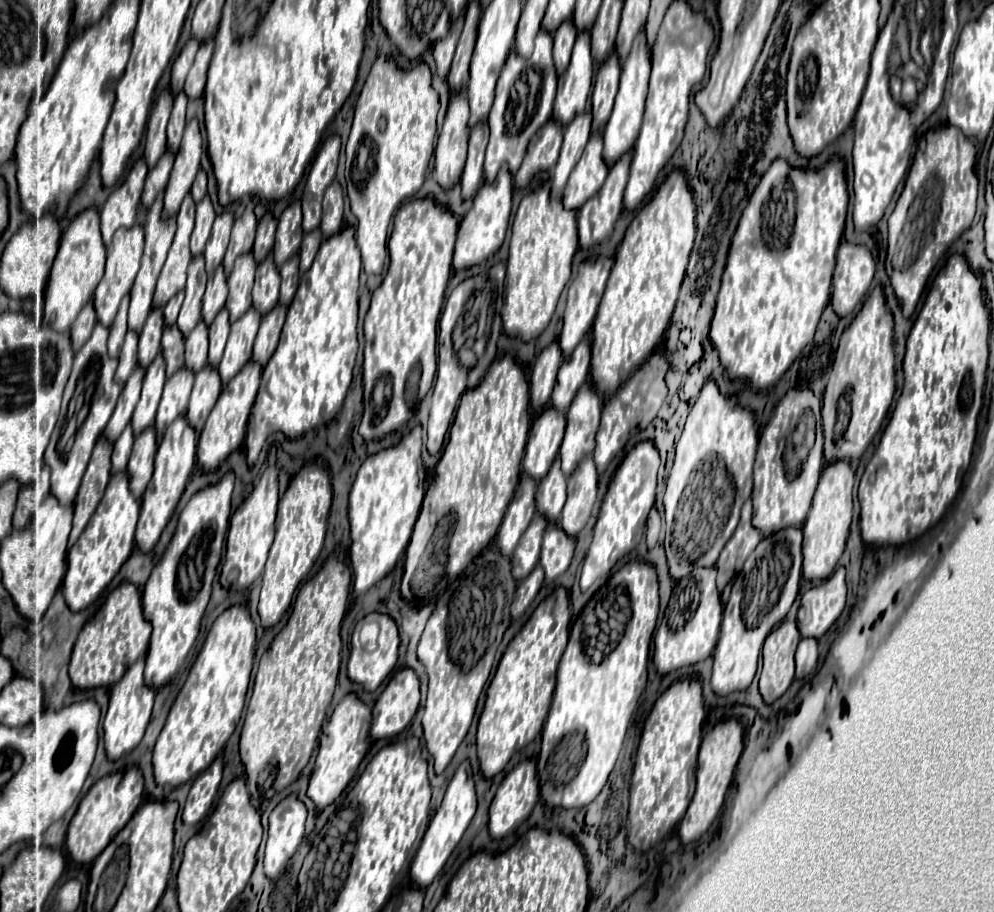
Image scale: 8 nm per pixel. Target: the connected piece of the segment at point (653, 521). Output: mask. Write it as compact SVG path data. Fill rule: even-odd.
M653 508L649 514L649 520L647 520L647 546L649 546L649 550L655 548L657 538L659 538L659 530L661 530L661 516L659 516L657 508Z

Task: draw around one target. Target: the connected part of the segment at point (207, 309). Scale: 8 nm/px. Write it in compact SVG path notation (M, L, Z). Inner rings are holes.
M217 268L217 272L209 278L205 296L203 296L203 322L209 326L215 316L223 310L227 298L227 282L223 268Z

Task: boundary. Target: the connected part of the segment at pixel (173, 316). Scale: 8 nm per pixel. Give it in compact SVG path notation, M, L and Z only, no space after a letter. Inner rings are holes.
M179 292L179 294L177 294L173 300L169 300L169 304L163 308L165 324L167 324L167 326L173 326L173 324L177 322L177 314L179 314L181 302L183 302L183 292Z

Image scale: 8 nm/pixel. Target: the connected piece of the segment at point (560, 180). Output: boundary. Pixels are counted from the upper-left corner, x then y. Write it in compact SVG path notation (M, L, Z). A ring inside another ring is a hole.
M583 112L569 124L569 128L563 128L563 146L561 146L561 156L557 160L557 166L553 170L553 180L551 180L551 196L559 198L563 194L563 188L567 184L567 178L575 164L579 162L585 144L591 136L591 112Z

